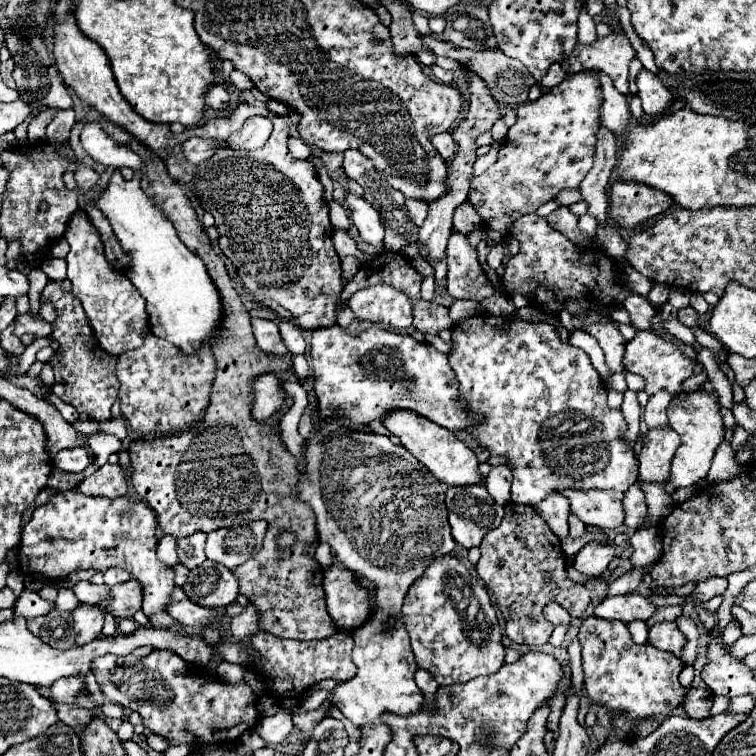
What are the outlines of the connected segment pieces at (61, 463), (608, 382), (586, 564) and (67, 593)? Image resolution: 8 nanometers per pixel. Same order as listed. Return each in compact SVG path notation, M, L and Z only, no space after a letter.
M60 450L54 456L54 466L64 472L82 472L90 464L90 454L86 450Z
M610 374L608 378L604 378L604 386L608 390L616 390L616 392L626 392L626 380L624 374Z
M588 542L574 558L574 568L590 578L600 578L614 558L614 548L608 548L598 542Z
M70 588L59 589L59 596L56 599L56 608L71 612L79 604L78 599Z

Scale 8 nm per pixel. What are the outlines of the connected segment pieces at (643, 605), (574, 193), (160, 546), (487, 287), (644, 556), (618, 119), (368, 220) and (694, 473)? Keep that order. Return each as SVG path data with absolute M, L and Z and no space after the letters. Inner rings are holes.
M624 594L624 596L612 596L596 606L596 616L608 616L622 622L632 620L648 620L654 614L656 606L648 602L648 598L640 594ZM602 610L602 614L600 614Z
M564 190L564 192L560 192L560 196L556 196L554 200L556 200L560 206L570 206L570 204L582 200L582 198L580 198L580 190Z
M168 534L160 536L158 538L158 544L156 544L156 556L160 562L168 564L170 568L178 564L178 556L176 556L176 540Z
M452 230L446 250L448 262L448 294L452 298L482 300L494 292L494 286L486 278L478 264L476 248L470 246L468 236Z
M654 526L646 528L646 530L636 530L634 536L630 538L630 544L634 546L630 562L636 568L648 568L654 562L658 562L660 556L662 556L660 532Z
M600 72L600 84L604 88L604 102L602 102L602 116L600 122L612 130L616 136L622 136L628 128L630 114L628 114L628 100L624 94L620 94L614 86L612 80Z
M346 194L346 206L352 210L352 222L360 230L360 238L372 244L378 252L388 252L384 246L384 226L378 212L364 198L354 194Z
M696 390L692 394L680 392L672 398L672 404L668 406L668 420L670 420L670 426L680 434L682 444L678 446L676 456L672 458L670 478L666 482L670 488L692 486L700 478L706 478L714 450L724 436L724 422L722 422L720 410L716 406L716 400L718 400L716 394L708 394L704 390Z

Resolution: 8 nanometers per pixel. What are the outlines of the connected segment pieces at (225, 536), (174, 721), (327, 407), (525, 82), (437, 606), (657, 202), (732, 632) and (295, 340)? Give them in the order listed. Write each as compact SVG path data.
M254 520L252 524L238 528L218 528L216 532L208 534L206 556L234 570L262 548L266 528L268 524L264 520Z
M154 650L146 658L128 656L98 656L92 662L92 672L102 694L124 708L130 708L144 718L144 726L156 734L170 738L172 744L182 742L234 742L242 732L254 728L260 720L256 710L258 698L242 680L228 684L208 678L202 670L186 670L184 660L170 650Z
M340 326L318 328L312 332L312 370L314 370L314 392L318 396L320 416L348 416L358 424L370 424L370 420L380 420L388 410L408 408L420 416L452 430L462 432L472 424L472 416L466 412L458 396L458 380L448 364L448 356L436 352L426 342L416 342L412 336L388 332L382 328L368 328L360 336L350 336Z
M420 36L422 44L426 48L432 48L432 52L436 56L448 56L448 58L454 58L458 62L462 62L464 66L472 68L472 72L476 72L480 78L486 80L488 88L492 90L492 96L504 104L504 106L516 106L516 104L522 104L528 100L528 92L530 92L530 86L536 84L536 80L532 78L532 74L524 68L524 64L520 64L520 60L512 60L508 56L504 56L504 52L500 52L498 48L484 48L480 52L472 52L472 50L466 50L466 48L456 48L452 46L450 42L444 42L444 40L436 40L432 36Z
M452 556L436 558L412 584L404 598L402 616L418 668L428 670L442 686L494 674L504 664L502 632L488 590L474 572Z
M614 182L610 192L610 220L624 228L632 230L634 226L646 222L648 218L662 214L672 206L672 198L664 192L656 192L654 188L644 188L642 184Z
M732 618L722 635L722 640L725 642L725 646L730 647L733 642L735 642L741 636L742 632L738 621L735 618Z
M282 322L280 324L280 334L282 334L282 338L284 338L284 342L286 342L286 346L292 354L304 354L306 340L304 340L298 326L294 326L290 322Z

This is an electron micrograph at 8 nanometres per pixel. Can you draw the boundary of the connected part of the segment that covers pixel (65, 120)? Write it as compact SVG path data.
M72 108L68 110L60 110L54 120L48 124L46 128L46 136L50 142L56 142L56 144L62 144L68 140L70 131L76 122L75 112Z

